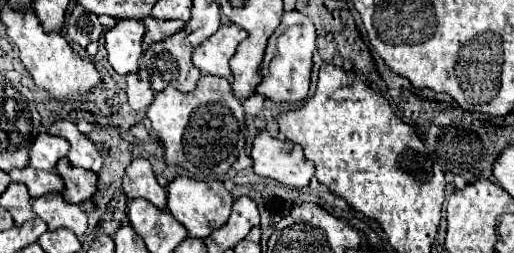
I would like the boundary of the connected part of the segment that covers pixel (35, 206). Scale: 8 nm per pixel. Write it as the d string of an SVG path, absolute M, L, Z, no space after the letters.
M58 192L36 198L32 202L32 210L48 224L48 230L68 228L76 236L86 232L86 214L82 208L78 204L68 204Z

